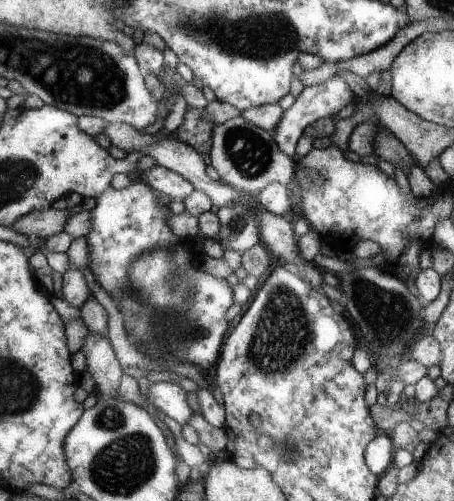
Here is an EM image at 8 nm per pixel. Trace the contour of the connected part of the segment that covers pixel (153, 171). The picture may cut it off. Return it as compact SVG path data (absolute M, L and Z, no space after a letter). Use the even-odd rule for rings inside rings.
M154 165L145 174L146 181L153 189L172 197L175 201L183 201L190 196L190 193L194 192L192 182L188 182L173 170L165 169L164 166Z

